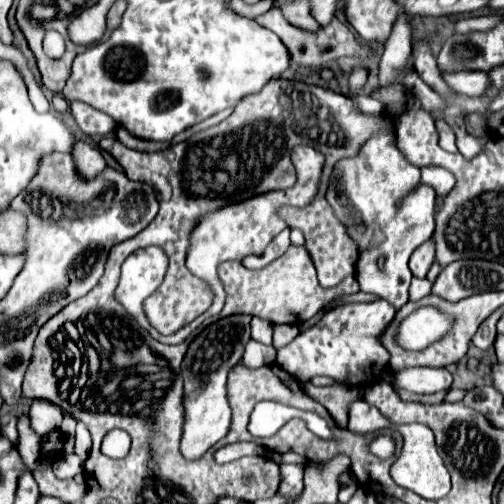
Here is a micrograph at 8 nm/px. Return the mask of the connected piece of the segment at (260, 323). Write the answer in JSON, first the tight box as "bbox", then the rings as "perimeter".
{"bbox":[252,317,272,345],"perimeter":[[[254,317],[252,333],[254,333],[254,339],[256,339],[256,341],[260,341],[260,343],[264,343],[264,345],[272,345],[272,323]]]}

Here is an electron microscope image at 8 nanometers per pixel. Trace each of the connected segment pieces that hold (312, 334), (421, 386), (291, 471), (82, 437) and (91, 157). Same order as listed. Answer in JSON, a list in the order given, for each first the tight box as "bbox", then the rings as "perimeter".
[{"bbox":[276,299,396,385],"perimeter":[[[384,299],[334,307],[314,327],[300,331],[290,345],[282,347],[276,363],[300,383],[306,383],[316,375],[328,375],[342,385],[372,385],[382,379],[390,359],[388,351],[380,345],[378,335],[392,321],[394,313],[396,309]]]},{"bbox":[394,367,452,393],"perimeter":[[[408,367],[394,373],[394,387],[410,393],[436,393],[452,385],[452,373],[446,367]]]},{"bbox":[280,465,304,503],"perimeter":[[[282,465],[282,483],[280,483],[280,495],[286,497],[288,503],[298,501],[300,493],[304,491],[304,469],[300,465]]]},{"bbox":[76,423,90,459],"perimeter":[[[78,423],[76,425],[76,455],[86,459],[88,453],[90,453],[90,433],[82,423]]]},{"bbox":[72,141,106,177],"perimeter":[[[86,141],[74,143],[72,157],[76,161],[76,167],[80,167],[80,175],[84,175],[84,177],[90,177],[90,175],[96,177],[100,173],[100,169],[106,167],[101,150]]]}]

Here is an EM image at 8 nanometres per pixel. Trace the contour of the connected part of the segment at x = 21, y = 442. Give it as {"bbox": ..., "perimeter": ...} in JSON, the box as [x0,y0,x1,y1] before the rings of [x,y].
{"bbox":[17,415,42,469],"perimeter":[[[22,415],[17,419],[18,453],[22,461],[32,469],[36,463],[40,463],[40,441],[42,437],[38,433],[30,431],[30,419]]]}

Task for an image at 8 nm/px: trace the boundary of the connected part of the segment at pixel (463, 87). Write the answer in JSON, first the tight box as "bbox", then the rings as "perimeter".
{"bbox":[442,71,488,97],"perimeter":[[[444,71],[442,79],[458,93],[478,97],[488,87],[488,75],[484,71]]]}

